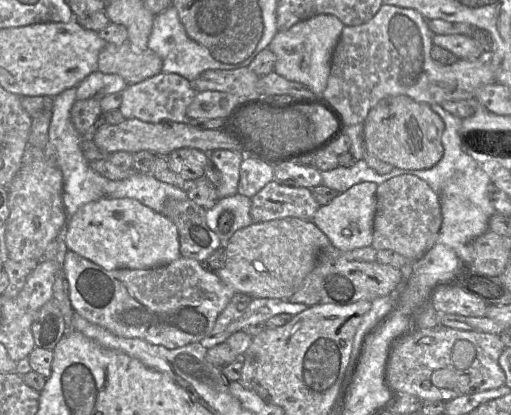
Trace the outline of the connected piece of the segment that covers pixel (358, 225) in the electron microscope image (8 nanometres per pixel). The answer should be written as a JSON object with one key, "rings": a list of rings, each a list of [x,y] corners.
{"rings":[[[370,181],[355,184],[316,211],[312,221],[340,251],[348,252],[372,245],[377,186]]]}

